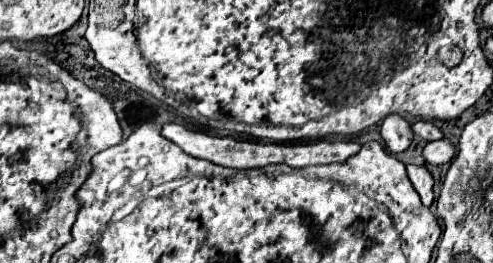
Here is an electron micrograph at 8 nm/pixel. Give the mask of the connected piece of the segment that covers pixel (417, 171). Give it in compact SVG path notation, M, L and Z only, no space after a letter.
M409 164L407 174L409 174L413 188L421 196L421 200L425 202L425 206L431 206L431 202L433 202L433 176L431 176L431 172L425 166Z

